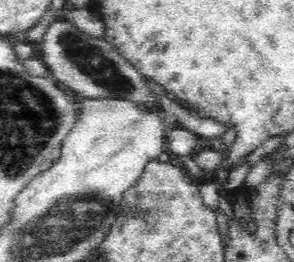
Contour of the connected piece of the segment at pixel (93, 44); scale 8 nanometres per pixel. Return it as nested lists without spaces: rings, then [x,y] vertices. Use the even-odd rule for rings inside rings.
[[[59,17],[55,23],[51,23],[42,42],[41,59],[46,63],[51,77],[85,98],[158,103],[156,88],[116,51],[116,46],[104,38],[89,37]]]

